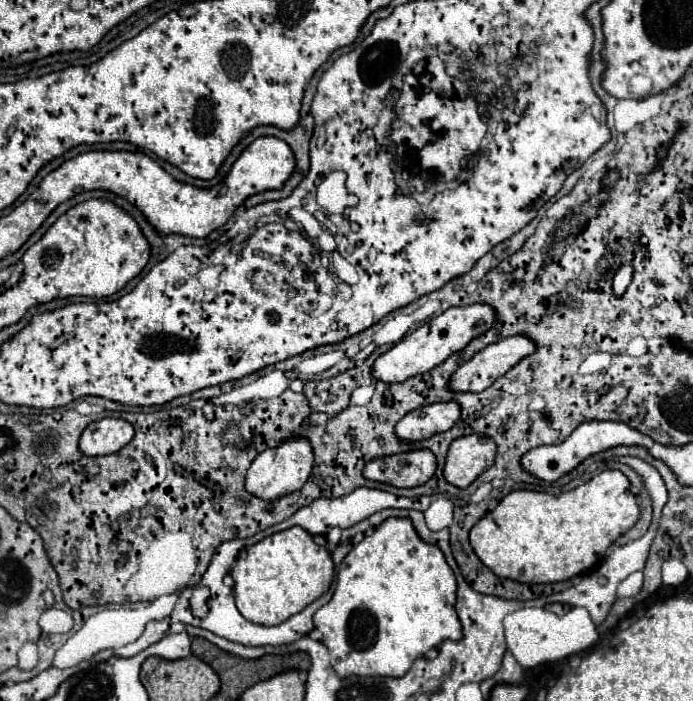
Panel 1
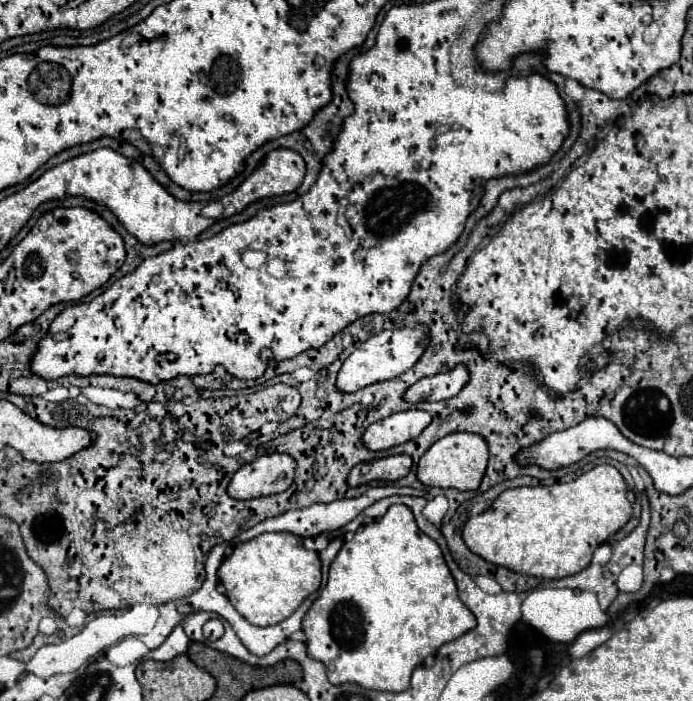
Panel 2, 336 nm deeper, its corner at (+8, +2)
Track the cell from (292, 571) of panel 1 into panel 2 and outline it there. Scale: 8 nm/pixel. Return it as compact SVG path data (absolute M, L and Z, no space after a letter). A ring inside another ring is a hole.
M290 532L260 534L244 544L238 544L230 558L218 568L226 596L250 624L270 626L286 620L306 596L320 588L320 558L318 552L306 550L302 538Z

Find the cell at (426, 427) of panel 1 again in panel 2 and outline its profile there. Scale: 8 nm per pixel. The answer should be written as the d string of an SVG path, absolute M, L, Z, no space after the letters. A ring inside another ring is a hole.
M424 410L396 412L384 420L370 424L362 436L362 442L370 450L388 450L392 446L414 440L432 422L432 416Z

